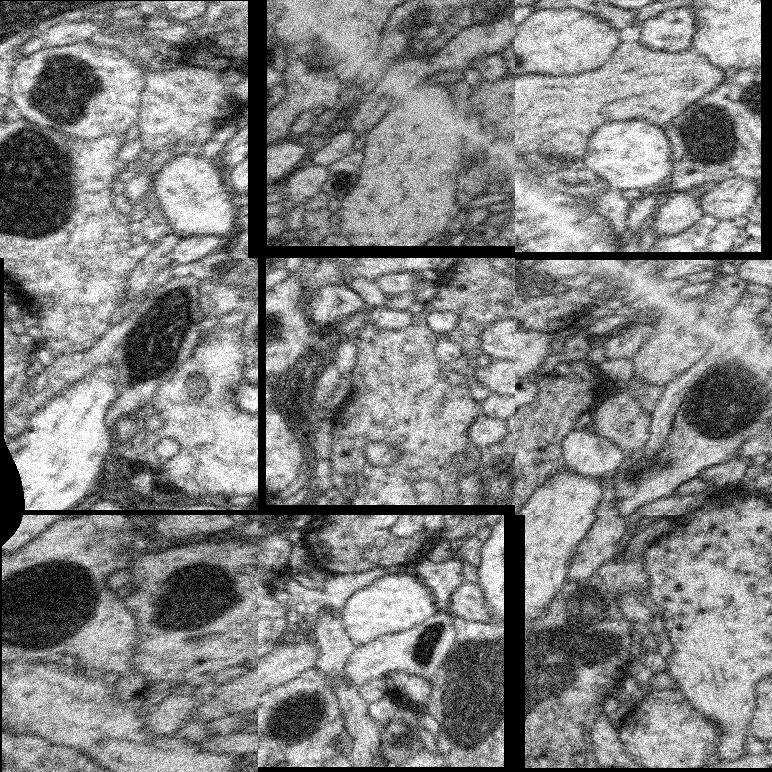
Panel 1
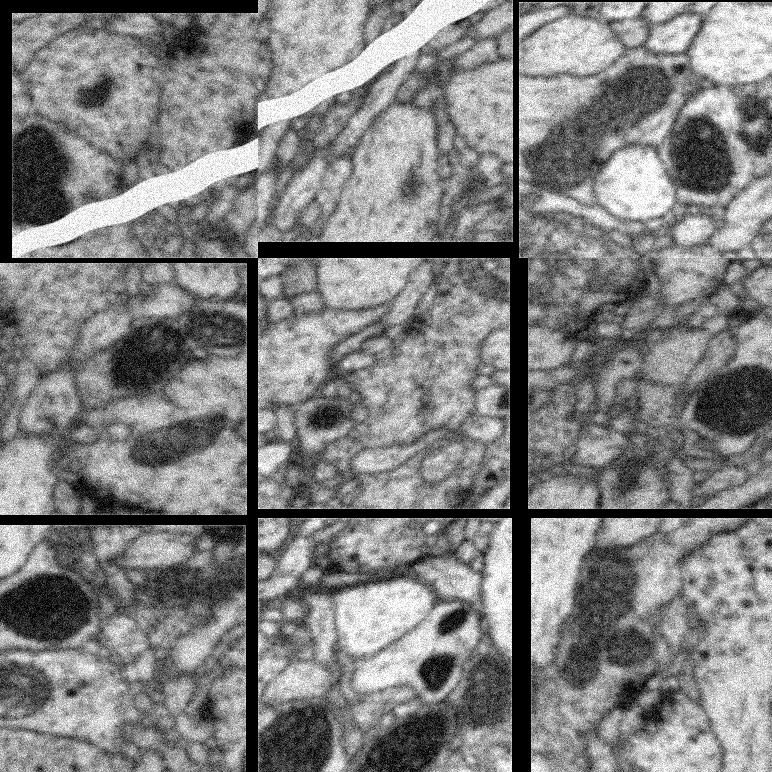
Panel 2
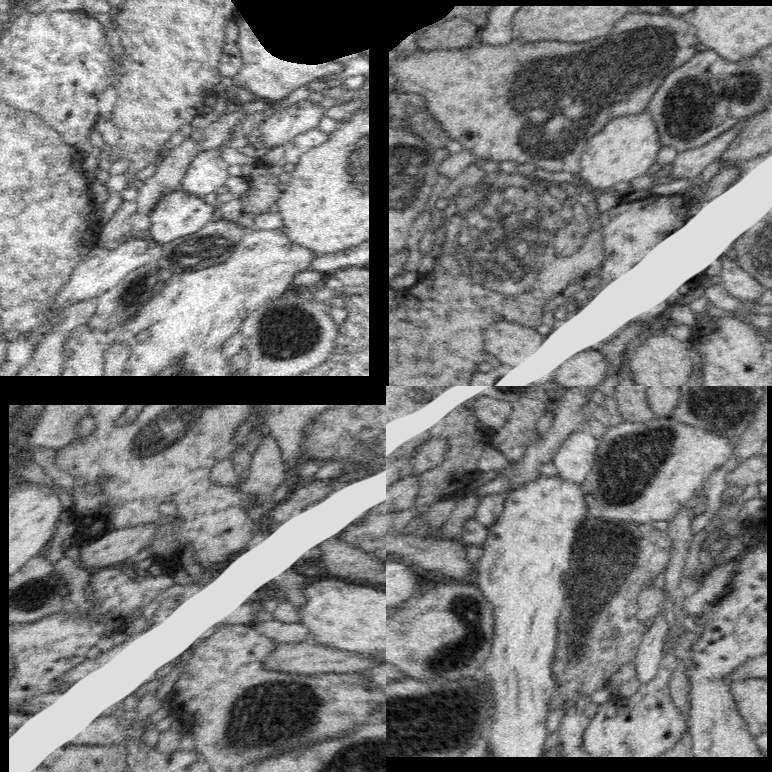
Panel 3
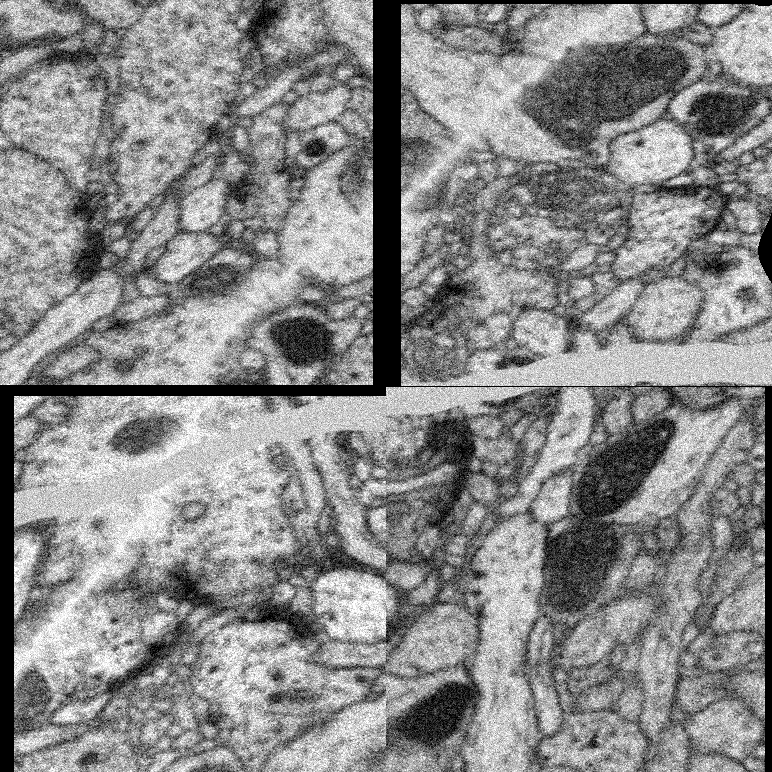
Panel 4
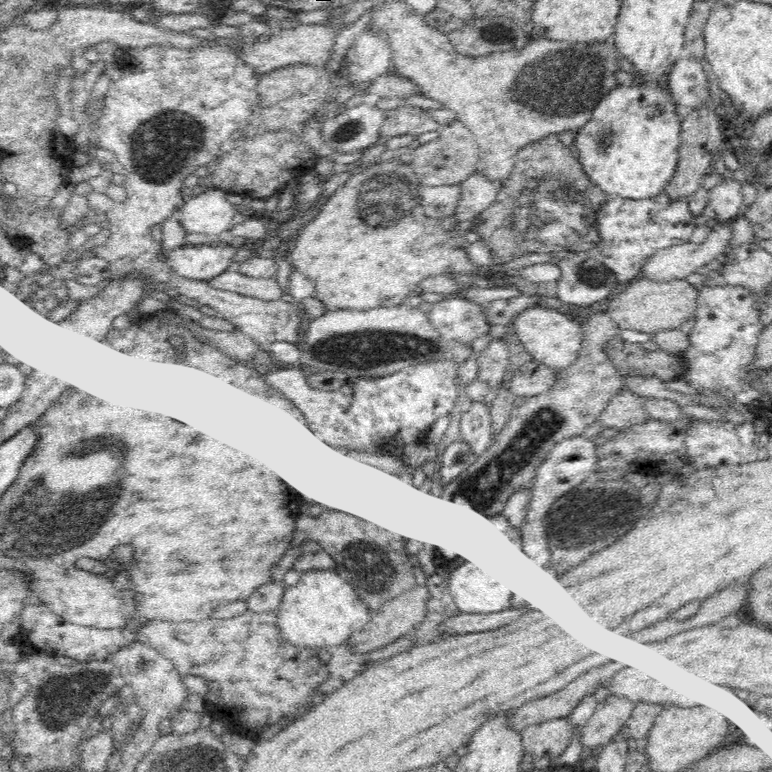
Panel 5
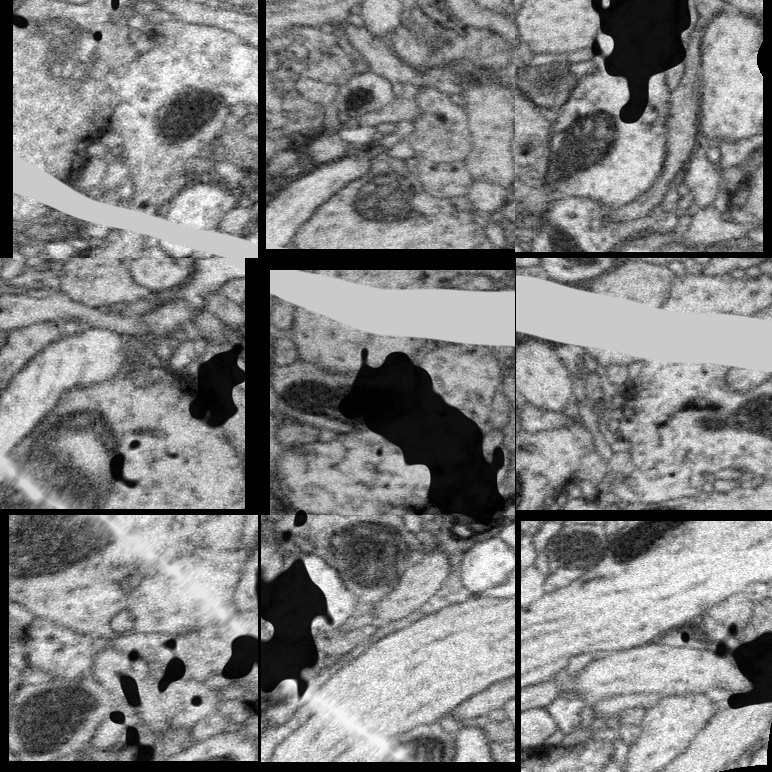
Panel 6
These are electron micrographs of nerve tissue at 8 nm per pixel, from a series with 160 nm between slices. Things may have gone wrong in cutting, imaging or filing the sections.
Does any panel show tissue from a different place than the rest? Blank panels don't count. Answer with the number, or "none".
none

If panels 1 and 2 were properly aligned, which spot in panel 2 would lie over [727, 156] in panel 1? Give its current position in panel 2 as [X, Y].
[728, 181]

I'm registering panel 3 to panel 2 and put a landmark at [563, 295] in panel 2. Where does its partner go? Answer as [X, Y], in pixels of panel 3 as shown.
[531, 283]

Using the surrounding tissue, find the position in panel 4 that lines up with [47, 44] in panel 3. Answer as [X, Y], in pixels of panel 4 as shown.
[51, 83]

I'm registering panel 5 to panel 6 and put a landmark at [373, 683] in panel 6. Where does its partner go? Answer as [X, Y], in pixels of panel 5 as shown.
[373, 709]

